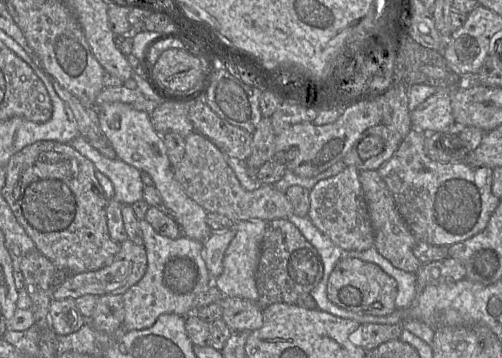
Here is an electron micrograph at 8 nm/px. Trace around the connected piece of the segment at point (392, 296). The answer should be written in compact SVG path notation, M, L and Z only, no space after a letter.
M344 256L329 276L327 297L346 311L377 317L387 316L397 309L397 282L374 263Z

